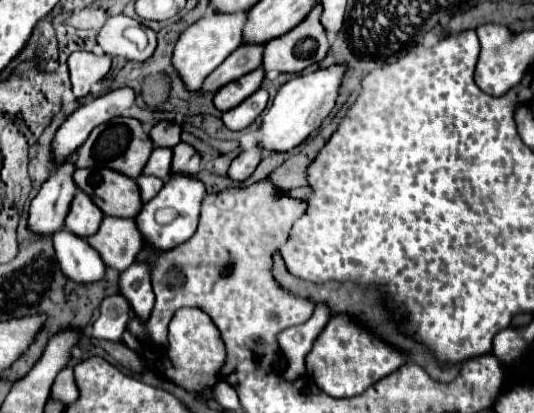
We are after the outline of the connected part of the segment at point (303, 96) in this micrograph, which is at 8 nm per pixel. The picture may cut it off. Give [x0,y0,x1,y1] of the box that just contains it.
[259,64,347,152]

